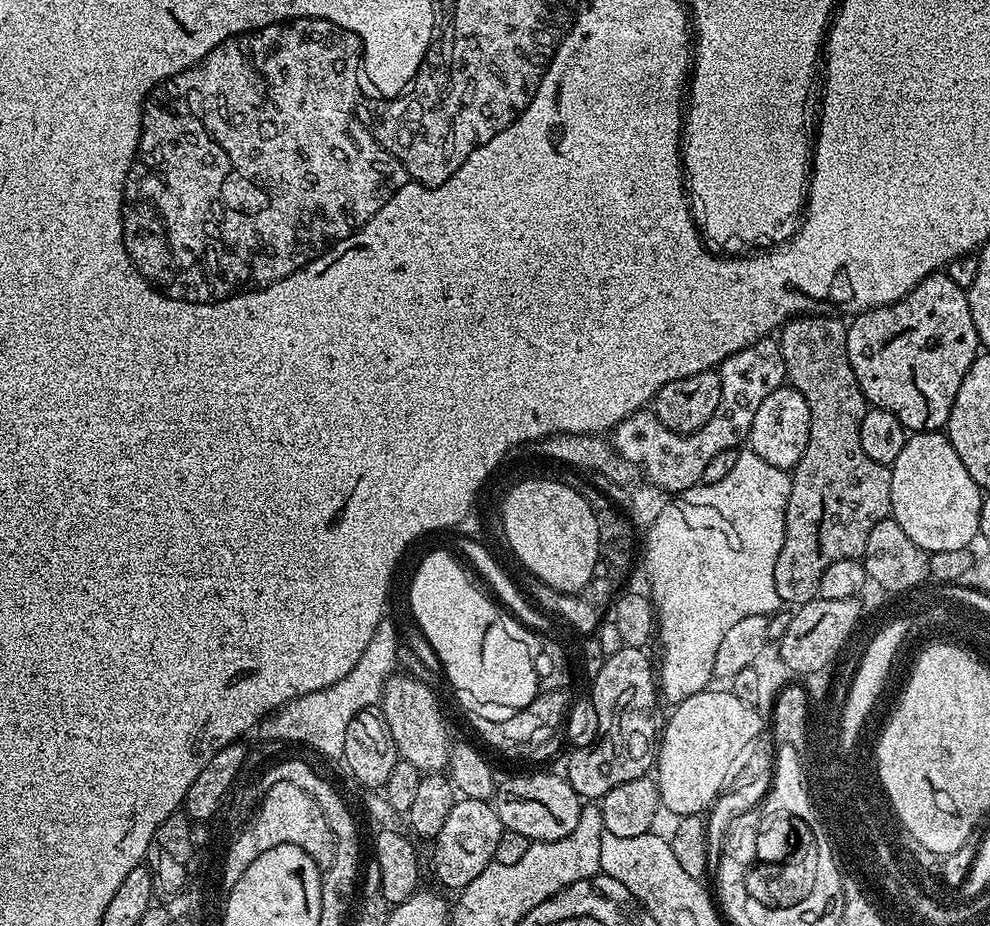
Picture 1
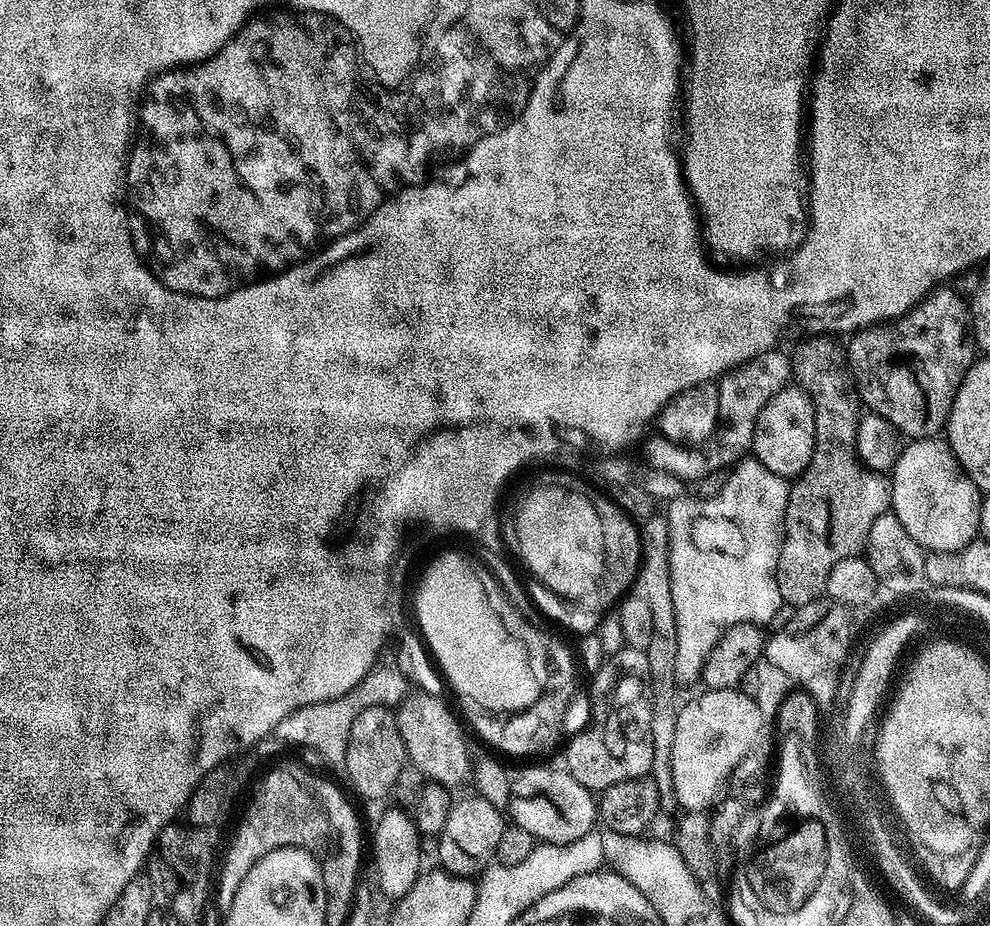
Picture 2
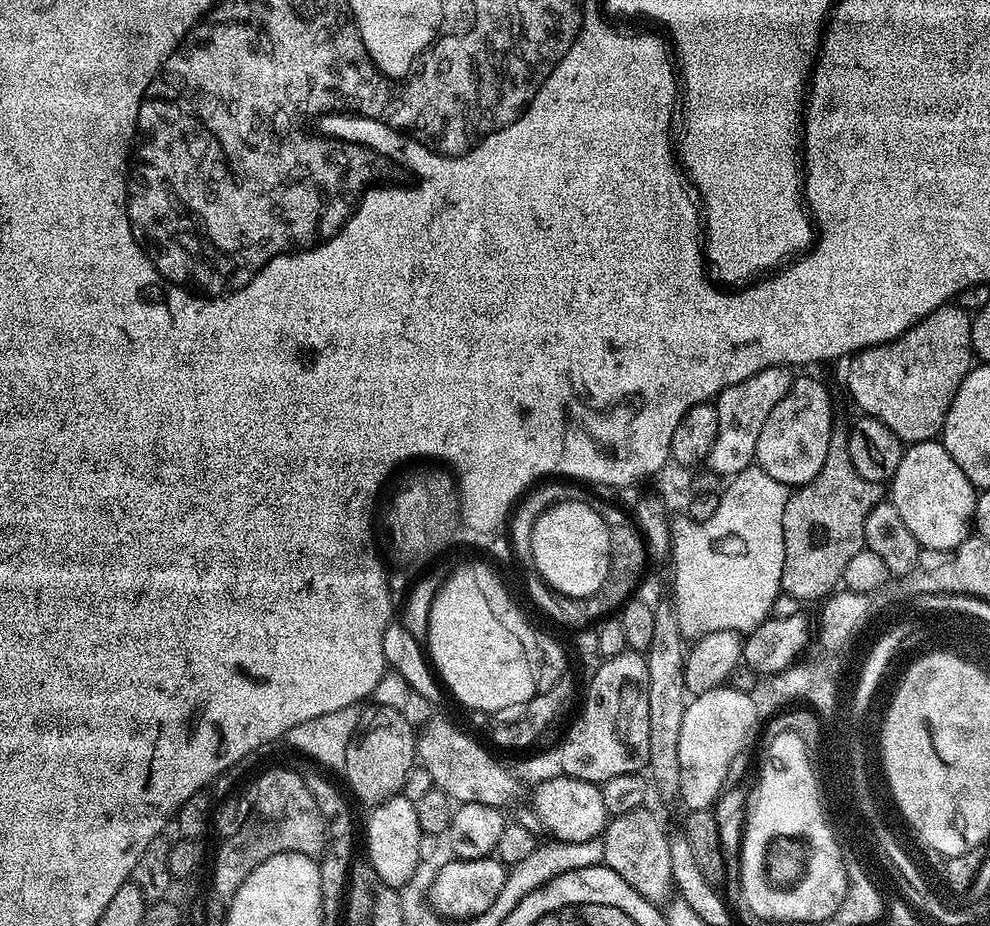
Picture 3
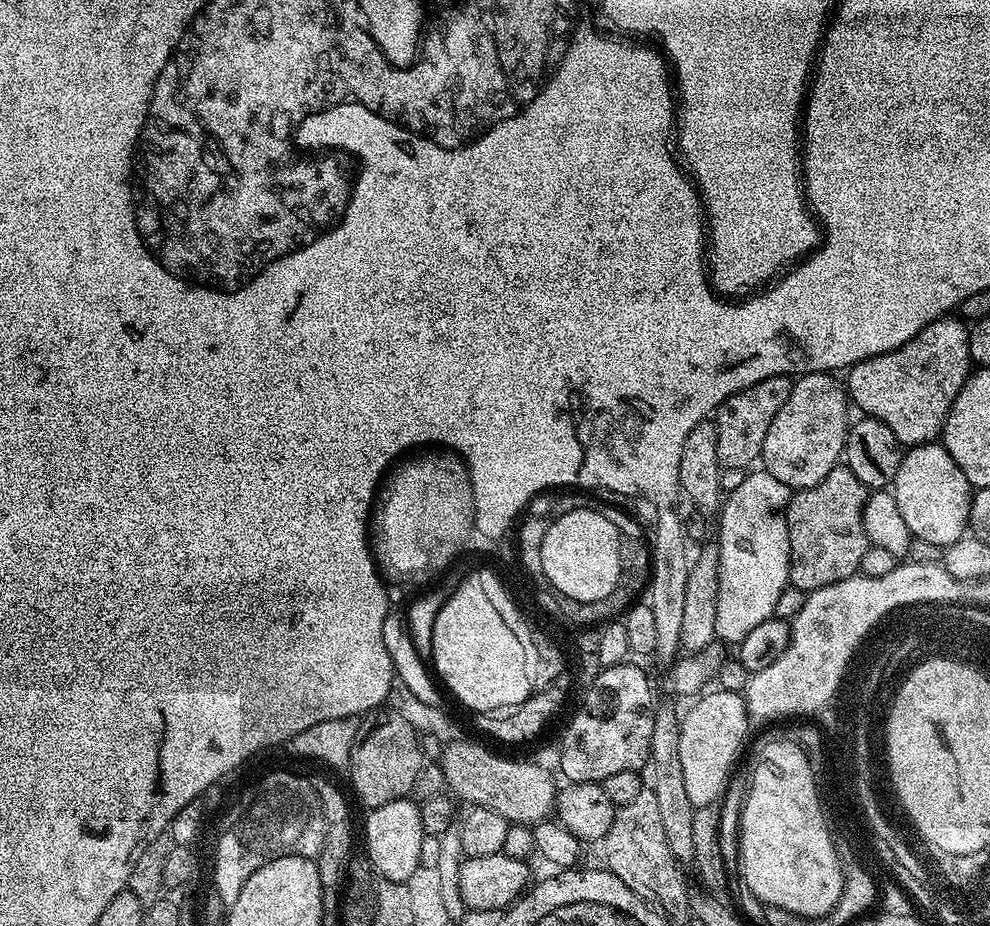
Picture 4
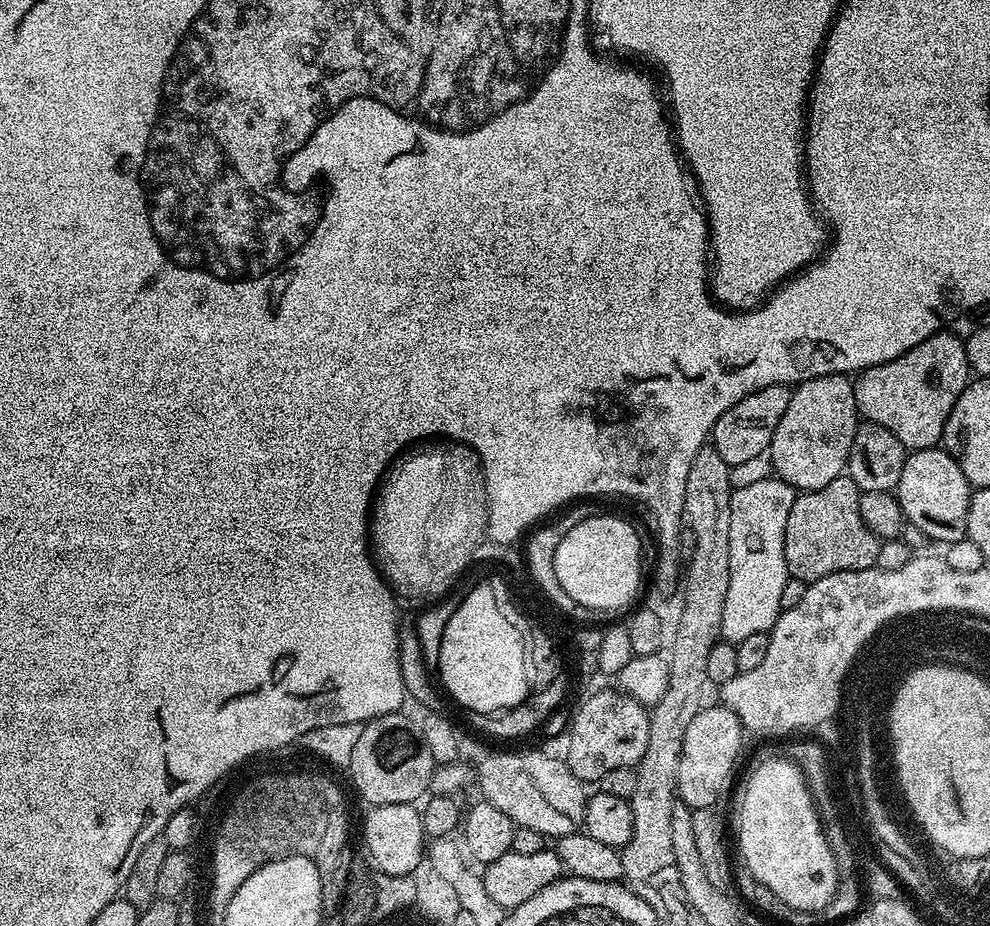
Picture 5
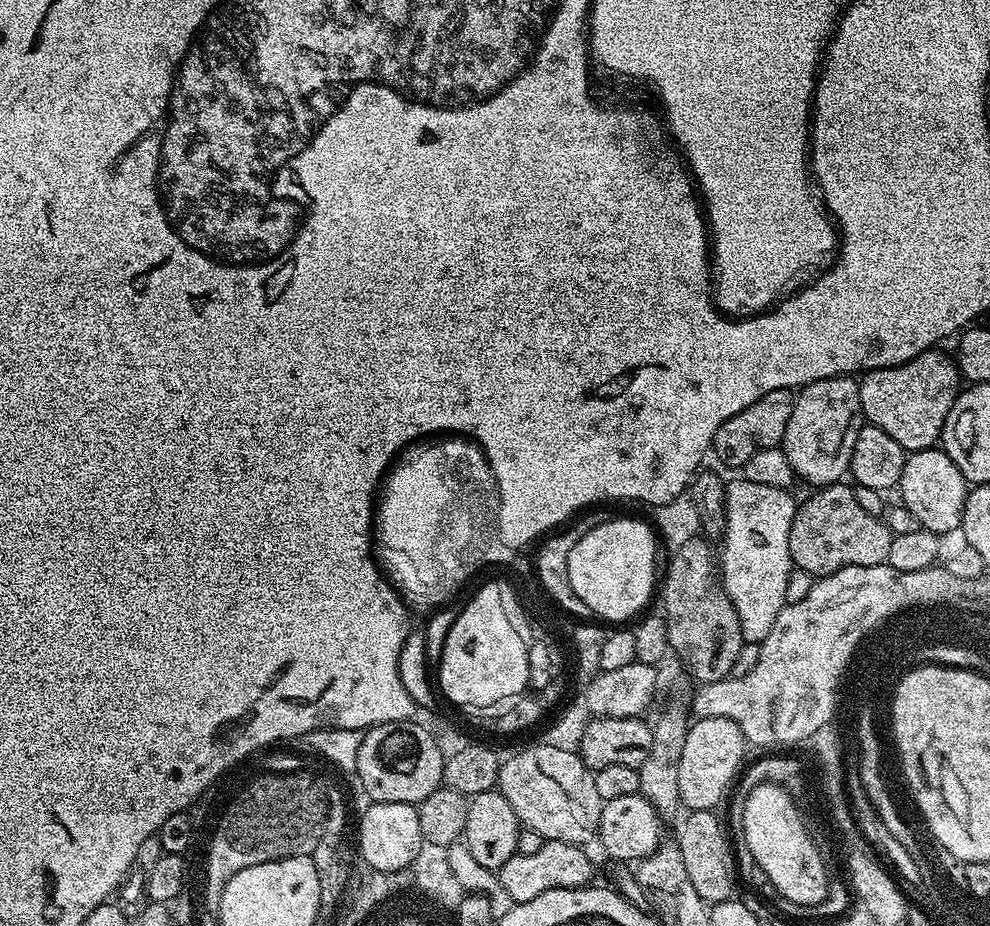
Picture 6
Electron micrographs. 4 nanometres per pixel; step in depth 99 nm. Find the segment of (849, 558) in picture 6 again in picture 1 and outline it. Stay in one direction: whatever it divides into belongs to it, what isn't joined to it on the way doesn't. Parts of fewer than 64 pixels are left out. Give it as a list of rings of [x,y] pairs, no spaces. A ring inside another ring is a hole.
[[[832,314],[798,316],[789,320],[778,332],[787,383],[796,388],[798,394],[806,398],[806,406],[810,406],[810,442],[806,442],[806,454],[802,454],[790,472],[792,489],[784,519],[784,545],[774,566],[774,586],[778,590],[778,598],[785,605],[799,606],[807,600],[817,599],[818,582],[822,582],[823,572],[833,562],[842,562],[842,558],[855,560],[863,557],[870,530],[892,515],[891,467],[874,462],[874,458],[866,458],[862,450],[862,418],[870,405],[858,386],[858,378],[854,378],[854,366],[850,366],[846,350],[848,324],[840,320],[843,319]]]

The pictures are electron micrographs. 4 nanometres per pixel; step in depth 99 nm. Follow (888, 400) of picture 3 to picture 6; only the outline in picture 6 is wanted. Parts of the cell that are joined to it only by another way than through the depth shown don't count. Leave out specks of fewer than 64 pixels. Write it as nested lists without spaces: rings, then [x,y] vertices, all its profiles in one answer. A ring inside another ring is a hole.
[[[929,350],[918,354],[910,362],[899,364],[893,368],[874,368],[859,377],[862,410],[867,423],[878,426],[878,430],[886,430],[898,446],[902,446],[905,453],[921,452],[927,448],[935,448],[941,443],[944,435],[944,423],[954,406],[956,397],[962,391],[962,377],[955,359],[940,350]]]

